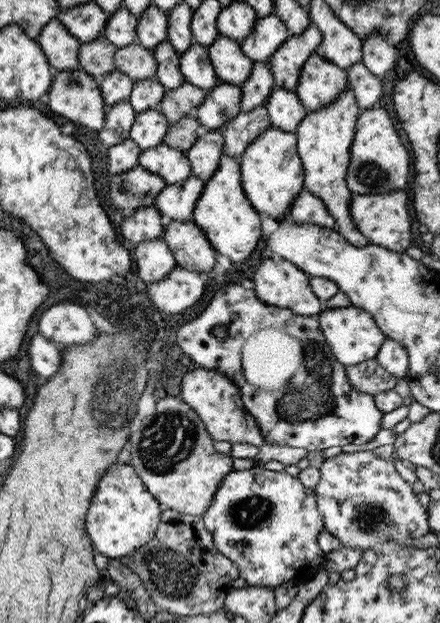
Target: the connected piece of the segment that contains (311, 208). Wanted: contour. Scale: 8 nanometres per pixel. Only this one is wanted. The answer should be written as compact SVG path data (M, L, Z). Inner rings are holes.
M304 187L298 191L287 213L296 223L310 223L326 229L331 229L333 224L332 216L324 203Z

